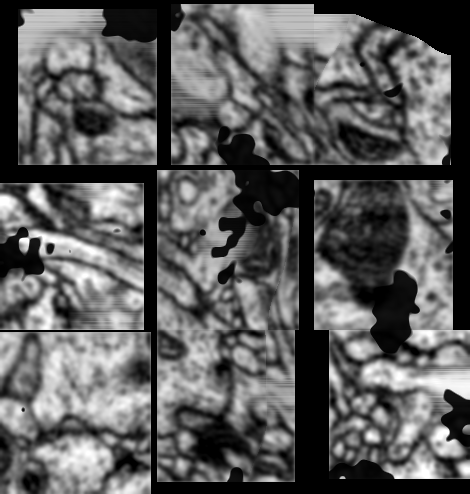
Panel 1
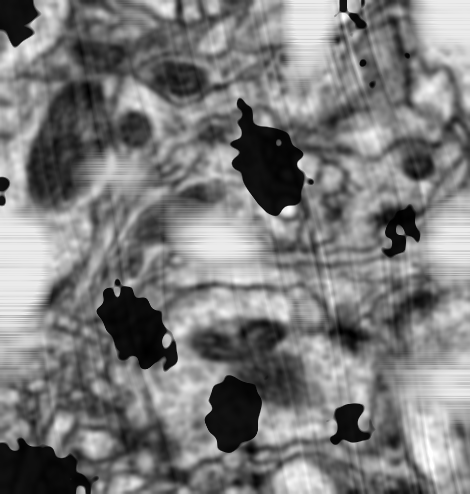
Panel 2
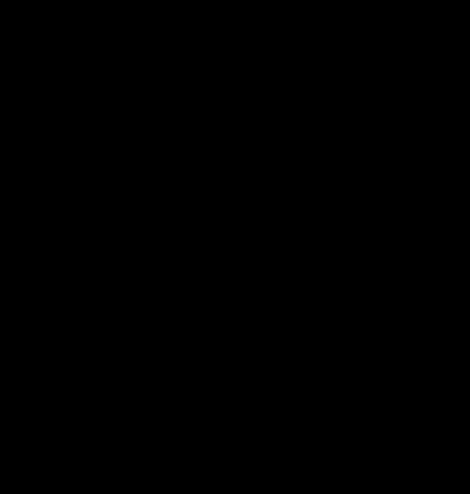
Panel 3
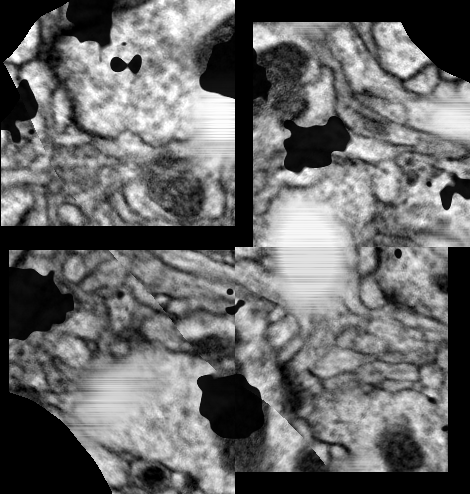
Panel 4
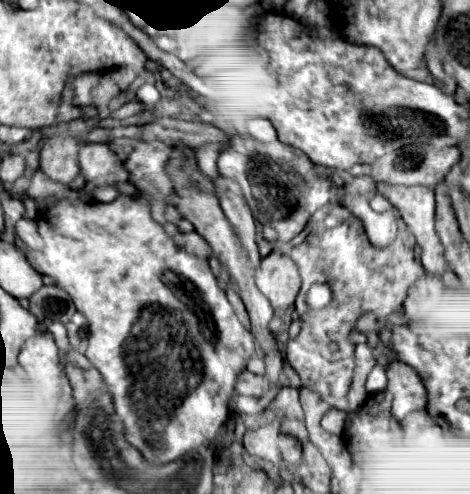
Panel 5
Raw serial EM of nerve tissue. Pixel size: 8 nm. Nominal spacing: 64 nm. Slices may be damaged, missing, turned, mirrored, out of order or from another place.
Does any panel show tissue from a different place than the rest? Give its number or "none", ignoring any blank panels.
none

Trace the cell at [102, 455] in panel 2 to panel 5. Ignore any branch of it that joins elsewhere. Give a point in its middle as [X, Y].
[60, 153]

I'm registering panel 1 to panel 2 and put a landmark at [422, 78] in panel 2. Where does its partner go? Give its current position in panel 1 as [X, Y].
[78, 48]

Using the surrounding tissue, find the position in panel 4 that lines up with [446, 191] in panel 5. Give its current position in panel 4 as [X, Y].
[344, 106]

